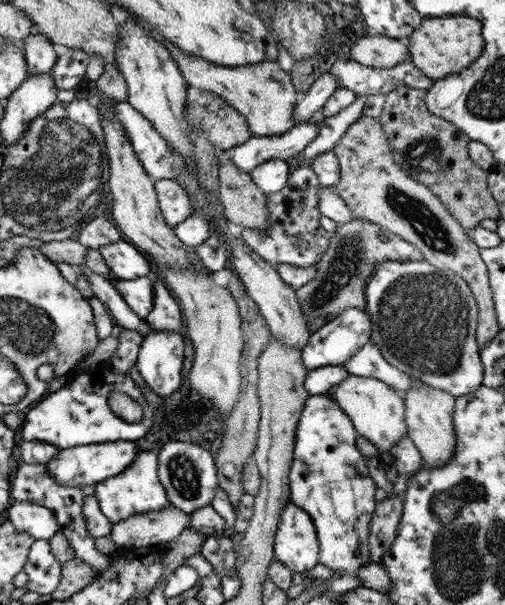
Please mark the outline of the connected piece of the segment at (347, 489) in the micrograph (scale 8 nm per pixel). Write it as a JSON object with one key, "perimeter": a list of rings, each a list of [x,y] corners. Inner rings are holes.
{"perimeter":[[[329,394],[322,395],[309,395],[306,404],[304,404],[304,408],[300,414],[300,420],[298,421],[296,432],[295,432],[295,443],[294,443],[294,452],[292,459],[292,466],[290,467],[290,472],[288,475],[288,484],[290,491],[291,501],[298,507],[303,508],[304,511],[308,512],[310,517],[312,517],[312,522],[314,522],[314,526],[316,527],[317,538],[319,542],[319,556],[318,563],[322,564],[326,568],[330,570],[334,570],[338,577],[344,576],[352,576],[355,577],[358,575],[358,572],[373,564],[369,559],[369,549],[368,549],[368,540],[369,540],[369,526],[371,525],[371,518],[373,516],[373,512],[375,511],[376,499],[375,499],[375,491],[376,484],[374,480],[372,480],[372,476],[370,476],[369,468],[368,468],[368,460],[365,456],[360,454],[359,448],[356,448],[356,438],[357,432],[354,428],[350,417],[344,412],[340,405],[331,397]]]}

